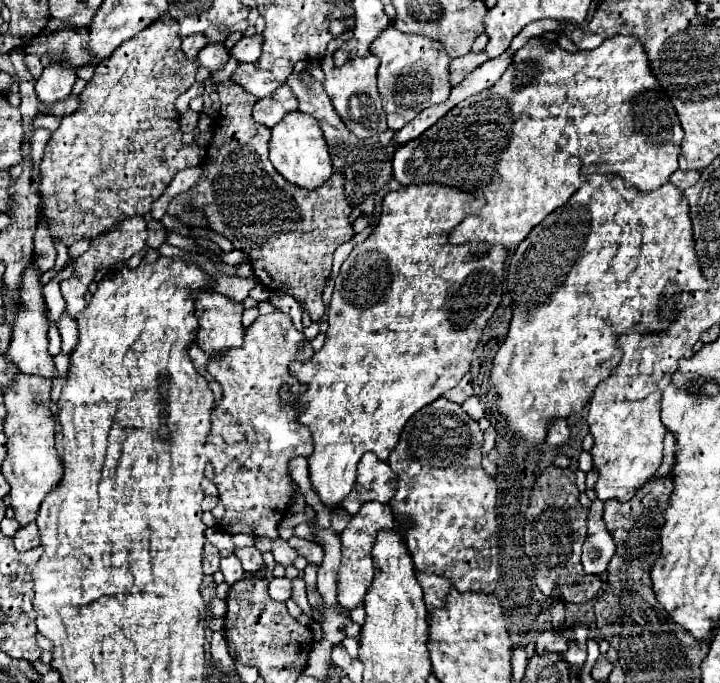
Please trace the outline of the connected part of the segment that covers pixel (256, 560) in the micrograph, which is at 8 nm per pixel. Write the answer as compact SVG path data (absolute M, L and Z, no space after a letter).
M250 546L250 548L236 548L234 554L240 558L242 568L244 568L246 572L254 572L256 568L260 568L260 566L264 564L264 558L262 558L260 550L254 548L254 546Z

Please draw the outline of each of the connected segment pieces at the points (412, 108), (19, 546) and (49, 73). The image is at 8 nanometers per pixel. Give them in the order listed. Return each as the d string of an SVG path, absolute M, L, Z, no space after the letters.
M388 28L370 44L370 52L380 58L378 92L382 96L382 108L386 112L388 126L392 130L400 130L418 112L426 110L432 104L440 104L448 98L450 58L440 48L440 44L436 44L436 40L428 40L426 36L404 34L396 28Z
M30 522L26 526L20 526L16 536L14 536L14 544L16 544L16 550L28 550L28 548L40 546L38 526L34 522Z
M46 68L42 72L42 76L36 80L38 102L42 102L44 106L52 106L56 102L66 100L72 92L74 80L76 80L74 70L68 70L68 68L50 70L50 68Z

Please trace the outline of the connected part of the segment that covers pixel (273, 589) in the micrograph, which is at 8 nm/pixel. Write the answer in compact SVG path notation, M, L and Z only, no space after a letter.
M274 578L268 586L268 592L274 600L286 602L288 598L292 598L292 588L290 588L290 580L288 578Z

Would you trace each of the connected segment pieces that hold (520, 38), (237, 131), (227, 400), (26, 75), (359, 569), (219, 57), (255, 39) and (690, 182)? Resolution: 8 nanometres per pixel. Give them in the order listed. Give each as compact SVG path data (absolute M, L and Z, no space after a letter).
M544 19L526 25L521 32L513 38L507 52L514 54L531 38L541 36L545 32L556 31L561 23L562 22L556 20Z
M226 80L218 86L218 96L220 96L220 114L214 128L214 140L208 146L208 156L206 156L208 160L202 164L204 168L202 178L186 194L178 194L176 198L172 198L172 202L168 204L168 214L180 218L186 214L184 212L186 202L192 202L194 210L206 216L206 222L214 232L230 238L234 248L248 252L254 274L266 288L286 292L304 302L304 308L316 322L324 316L326 310L322 304L322 290L324 290L324 280L332 270L334 250L340 244L352 240L354 236L354 228L350 222L352 208L344 198L344 174L334 170L334 174L314 190L306 190L284 180L268 160L270 128L258 124L252 118L252 106L256 104L258 98L244 92L244 88L240 88L232 80Z
M280 310L272 314L258 316L248 328L244 328L244 344L240 348L226 348L216 356L210 356L206 364L206 372L220 384L222 400L212 406L212 430L206 438L206 454L214 466L214 484L218 488L218 498L226 508L224 518L220 520L220 528L228 534L250 534L250 536L266 536L274 538L274 560L284 566L292 566L298 552L292 550L286 540L278 536L278 522L284 518L284 508L288 506L288 496L292 492L292 478L288 472L288 460L294 456L310 456L314 450L312 436L306 426L296 424L298 410L286 410L280 406L278 390L282 384L290 384L294 392L302 392L302 384L290 378L288 366L290 362L304 362L314 354L306 336L294 328L292 318Z
M22 48L13 49L9 53L9 57L11 59L11 62L15 68L17 75L21 78L21 80L23 81L34 80L24 63L25 54Z
M368 502L364 504L358 514L352 516L350 524L346 526L346 530L340 534L342 538L342 566L338 572L338 604L346 610L354 610L358 606L364 604L364 596L372 584L374 578L374 562L372 562L372 546L376 542L376 536L380 530L384 528L394 528L394 516L392 510L388 508L388 504L382 502Z
M210 42L210 44L206 44L206 46L198 52L198 62L200 62L200 66L208 68L210 72L222 70L224 64L228 62L228 58L230 58L230 54L228 54L228 50L224 48L222 42Z
M254 34L248 38L240 38L234 48L230 50L230 54L238 60L238 62L256 62L262 54L262 36Z
M676 170L670 176L670 182L678 188L678 190L686 190L690 186L694 186L700 180L700 170Z

